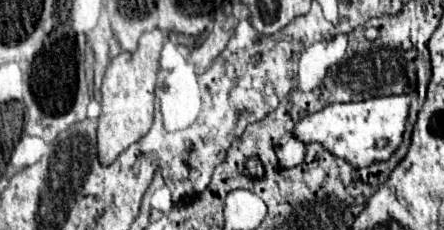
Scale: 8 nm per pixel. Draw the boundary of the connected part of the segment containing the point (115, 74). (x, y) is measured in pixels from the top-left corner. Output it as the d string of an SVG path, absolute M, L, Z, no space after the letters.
M154 29L144 33L136 53L120 53L112 59L102 81L102 115L98 119L98 159L106 167L118 159L126 147L142 139L154 123L154 89L158 77L158 59L166 33Z

